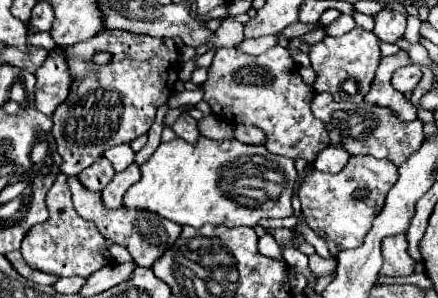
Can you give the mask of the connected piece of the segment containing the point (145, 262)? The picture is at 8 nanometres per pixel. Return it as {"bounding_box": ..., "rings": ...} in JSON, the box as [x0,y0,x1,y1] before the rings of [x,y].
{"bounding_box":[67,177,181,267],"rings":[[[67,177],[69,181],[69,189],[73,193],[73,207],[75,211],[83,217],[93,221],[101,235],[105,239],[111,239],[119,245],[125,245],[133,257],[133,261],[139,267],[151,267],[179,237],[181,233],[181,225],[173,223],[173,221],[165,221],[165,217],[159,217],[157,213],[151,211],[143,211],[143,209],[127,209],[127,207],[119,207],[119,209],[107,209],[101,201],[101,193],[91,193],[87,187],[83,187],[79,183],[77,177]]]}

